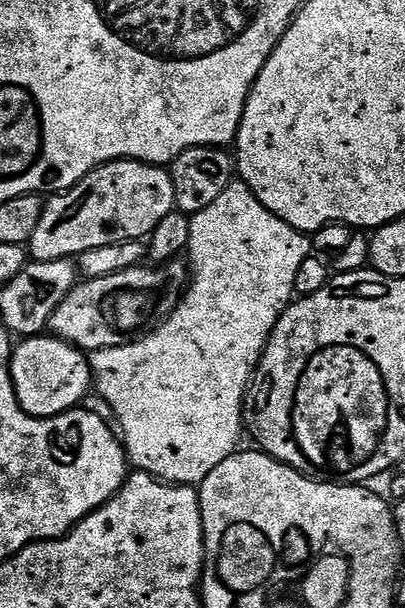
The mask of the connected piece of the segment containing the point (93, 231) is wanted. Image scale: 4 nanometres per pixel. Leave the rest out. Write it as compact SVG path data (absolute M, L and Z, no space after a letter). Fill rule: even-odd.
M124 160L122 162L107 162L104 166L98 166L93 172L86 174L80 182L72 186L70 190L65 190L54 195L52 202L48 201L43 208L41 224L37 224L37 232L33 232L29 243L29 254L34 261L48 262L49 260L61 260L62 258L74 259L80 254L89 252L89 248L105 248L105 244L121 244L122 242L137 242L146 239L154 234L156 228L165 220L165 216L176 213L175 193L173 192L173 180L170 173L162 166L152 166L149 162L132 162Z

